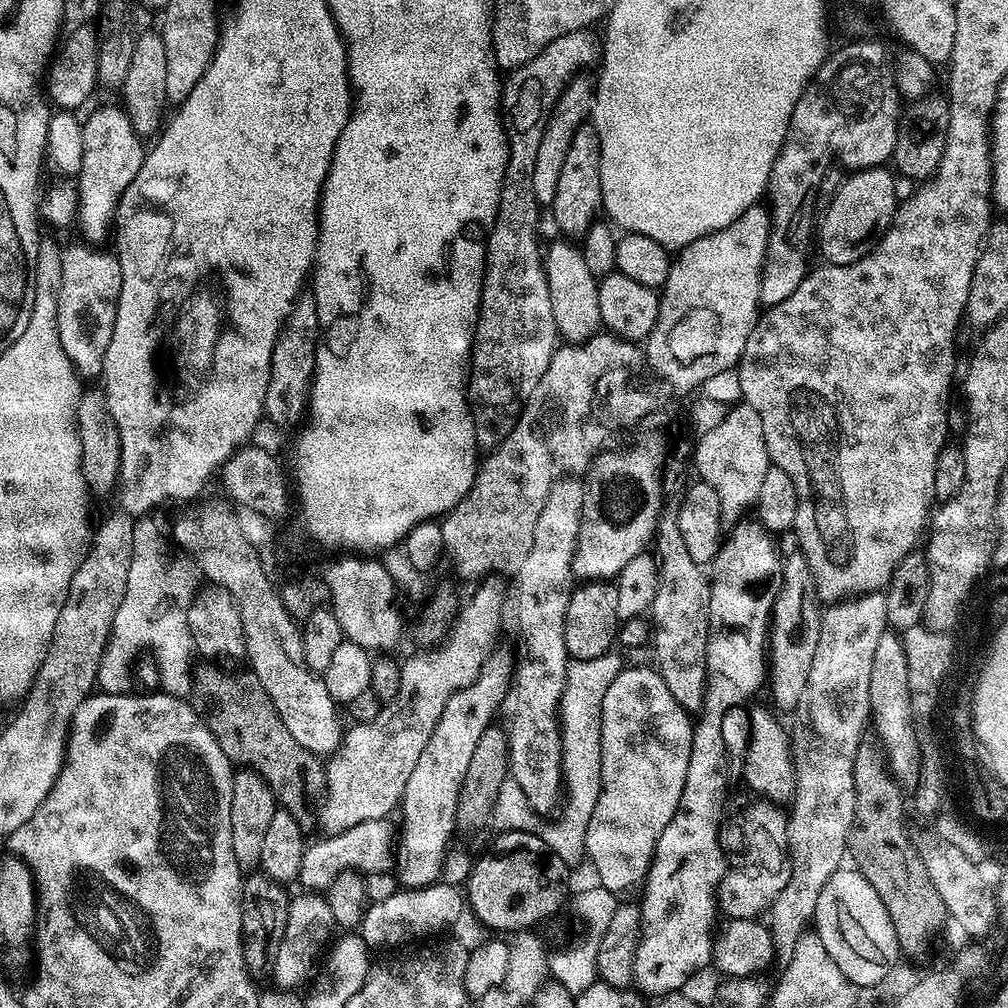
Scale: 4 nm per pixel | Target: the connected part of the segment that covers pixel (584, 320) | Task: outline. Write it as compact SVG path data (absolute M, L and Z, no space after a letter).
M549 243L543 259L544 273L548 276L550 306L554 310L557 333L569 344L585 344L602 328L598 310L598 278L590 274L583 251L572 245L575 243L560 243Z

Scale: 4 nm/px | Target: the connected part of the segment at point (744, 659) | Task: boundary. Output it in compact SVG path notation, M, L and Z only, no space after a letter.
M751 522L752 524L739 523L738 527L728 538L720 545L720 552L712 559L710 565L710 608L709 608L709 638L706 642L705 666L707 668L707 688L704 691L703 709L699 713L700 721L695 721L695 728L693 730L693 746L690 750L689 770L686 772L686 782L682 789L682 796L680 808L670 819L666 830L662 831L662 836L657 842L656 849L653 852L652 864L648 868L647 877L643 881L642 889L644 888L644 900L639 901L640 906L640 941L636 947L634 954L634 970L632 971L632 978L635 987L641 993L647 994L649 997L659 998L667 996L669 992L679 992L685 987L684 983L695 974L699 968L704 968L713 963L712 947L714 939L714 926L712 928L712 919L718 916L718 889L720 886L720 879L724 877L724 870L726 867L726 853L720 846L720 829L722 821L725 819L726 811L724 812L724 799L728 796L728 740L724 737L724 719L728 716L728 711L731 708L739 706L743 700L748 700L755 694L759 688L763 689L766 684L766 645L768 642L768 630L770 621L772 619L772 607L778 598L778 590L782 586L782 557L774 543L773 537L763 526L758 522Z

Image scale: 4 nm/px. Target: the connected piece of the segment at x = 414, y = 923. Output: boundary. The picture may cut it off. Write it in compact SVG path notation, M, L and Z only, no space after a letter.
M437 882L424 888L397 890L390 898L371 903L365 909L360 935L372 950L394 948L448 929L463 912L466 912L466 898L457 886Z

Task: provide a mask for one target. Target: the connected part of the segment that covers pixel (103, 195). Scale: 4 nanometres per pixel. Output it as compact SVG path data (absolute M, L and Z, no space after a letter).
M112 104L99 106L82 123L82 164L75 181L78 197L76 215L80 232L88 239L85 241L89 245L100 246L111 232L113 235L120 200L142 166L146 144L131 126L123 107L117 105L116 108Z

